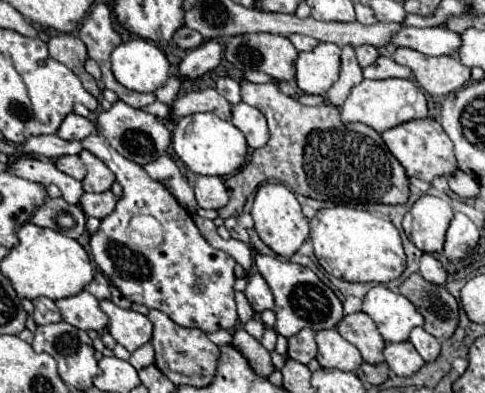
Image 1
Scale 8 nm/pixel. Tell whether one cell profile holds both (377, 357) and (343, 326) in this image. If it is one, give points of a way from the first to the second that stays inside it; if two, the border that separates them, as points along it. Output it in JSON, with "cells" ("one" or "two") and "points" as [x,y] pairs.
{"cells":"one","points":[[372,355],[357,339]]}

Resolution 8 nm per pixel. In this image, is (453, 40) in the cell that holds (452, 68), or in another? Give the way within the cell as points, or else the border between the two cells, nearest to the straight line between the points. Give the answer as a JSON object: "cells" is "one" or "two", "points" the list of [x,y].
{"cells":"two","points":[[392,49],[398,47],[405,47],[408,49],[415,49],[416,51],[419,51],[420,53],[429,56],[456,55]]}

